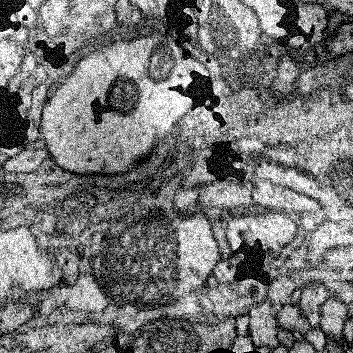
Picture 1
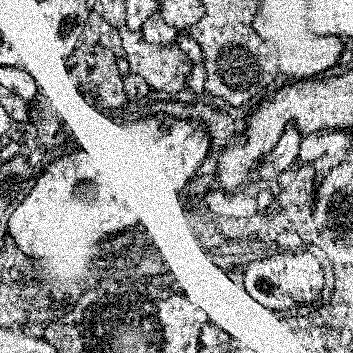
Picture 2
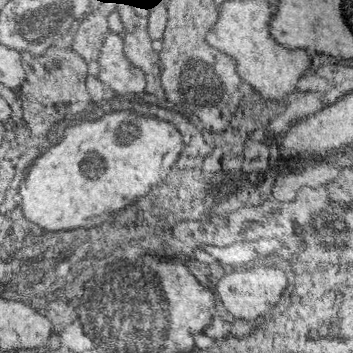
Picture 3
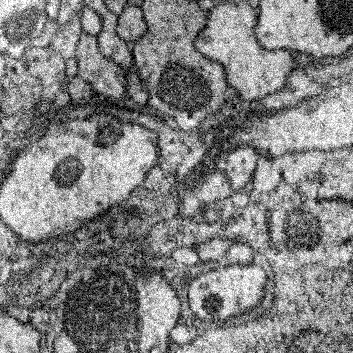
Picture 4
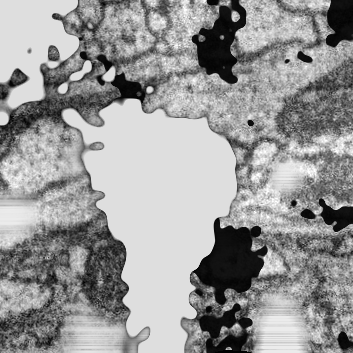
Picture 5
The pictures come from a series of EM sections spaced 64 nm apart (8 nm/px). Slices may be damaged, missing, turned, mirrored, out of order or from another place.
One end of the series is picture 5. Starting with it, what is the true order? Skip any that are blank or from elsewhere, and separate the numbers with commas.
5, 2, 4, 3, 1

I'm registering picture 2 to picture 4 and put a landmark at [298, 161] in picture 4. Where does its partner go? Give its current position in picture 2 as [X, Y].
[341, 129]

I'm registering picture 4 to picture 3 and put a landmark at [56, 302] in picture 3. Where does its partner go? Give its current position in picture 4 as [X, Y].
[41, 310]

